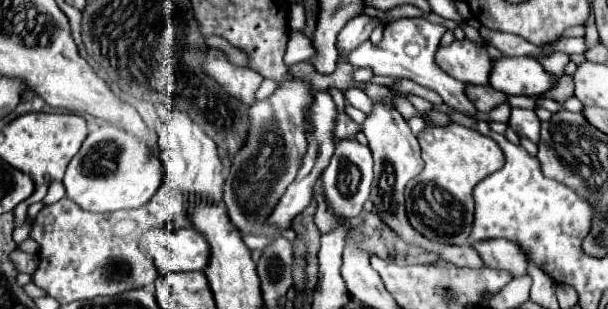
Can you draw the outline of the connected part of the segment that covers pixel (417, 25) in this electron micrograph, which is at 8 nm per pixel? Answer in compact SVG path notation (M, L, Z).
M425 17L399 19L391 25L387 25L379 45L373 45L371 41L365 41L363 45L359 45L359 49L355 49L355 53L351 53L349 63L353 67L369 67L373 71L373 75L391 75L391 77L399 77L399 79L411 79L423 87L437 91L443 97L443 101L449 107L453 107L455 111L465 113L467 117L475 117L477 111L471 107L471 101L465 93L465 83L443 73L433 61L435 49L439 47L439 41L445 31L447 31L445 25L431 23Z

